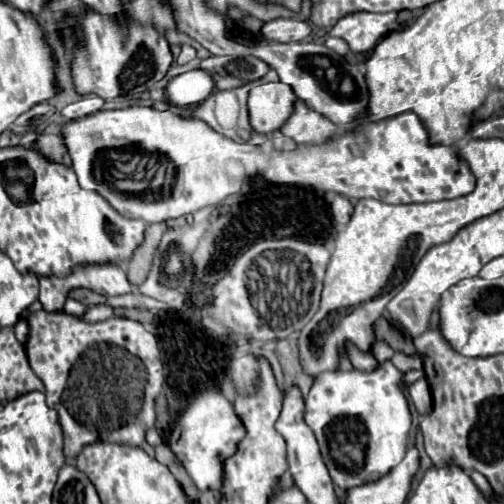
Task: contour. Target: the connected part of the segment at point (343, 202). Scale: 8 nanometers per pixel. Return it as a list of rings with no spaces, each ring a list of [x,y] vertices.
[[[334,196],[330,208],[332,208],[332,216],[338,224],[348,224],[348,220],[352,218],[352,212],[354,212],[352,202],[344,196]]]

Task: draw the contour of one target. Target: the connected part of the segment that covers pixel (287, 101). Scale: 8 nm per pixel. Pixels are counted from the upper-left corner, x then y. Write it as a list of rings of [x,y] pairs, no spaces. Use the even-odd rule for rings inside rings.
[[[268,82],[254,86],[248,96],[252,128],[260,134],[280,130],[284,122],[292,116],[296,100],[298,96],[284,82]]]

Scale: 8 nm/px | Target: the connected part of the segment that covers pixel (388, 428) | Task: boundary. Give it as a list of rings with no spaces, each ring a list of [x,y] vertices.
[[[392,362],[380,364],[376,372],[338,370],[324,372],[314,380],[306,398],[306,424],[318,438],[324,464],[336,486],[348,490],[378,480],[404,458],[412,418],[400,382],[402,372]]]

